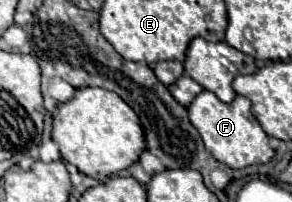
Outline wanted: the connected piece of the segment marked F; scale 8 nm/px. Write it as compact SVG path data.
M203 90L199 96L195 96L187 110L191 124L197 128L205 148L215 156L215 160L231 168L245 168L251 164L265 164L273 158L275 152L269 146L269 136L251 114L251 102L245 96L235 96L231 104L225 104L213 92Z

